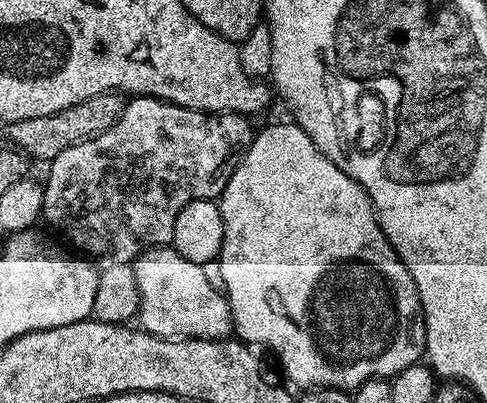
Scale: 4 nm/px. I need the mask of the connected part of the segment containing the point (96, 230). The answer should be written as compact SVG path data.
M133 96L125 104L120 117L106 131L102 131L82 143L74 143L70 147L66 147L66 151L62 151L62 155L55 157L47 166L48 182L43 182L42 185L44 190L43 224L48 224L61 237L59 240L69 250L75 251L101 266L132 265L140 254L147 253L149 249L171 246L174 235L174 219L178 215L178 211L182 211L182 207L186 207L192 201L210 201L219 198L230 179L230 175L239 167L240 158L252 145L254 136L254 128L252 129L251 123L248 121L251 120L242 113L203 113L186 107L178 107L169 101L160 101L156 97Z

